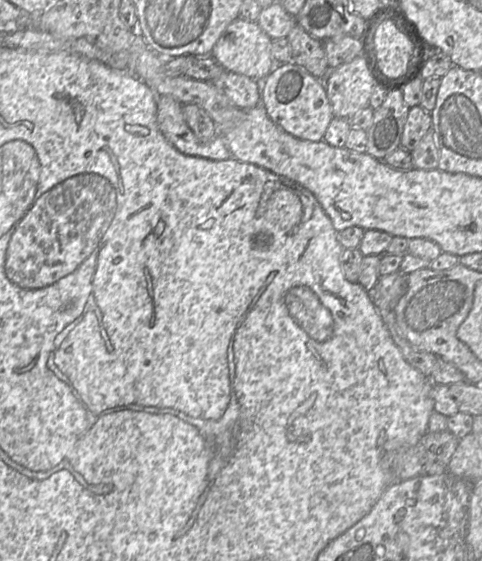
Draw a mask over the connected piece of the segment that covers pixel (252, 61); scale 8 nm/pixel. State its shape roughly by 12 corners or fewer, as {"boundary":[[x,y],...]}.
{"boundary":[[238,17],[209,56],[262,82],[276,65],[272,39]]}

